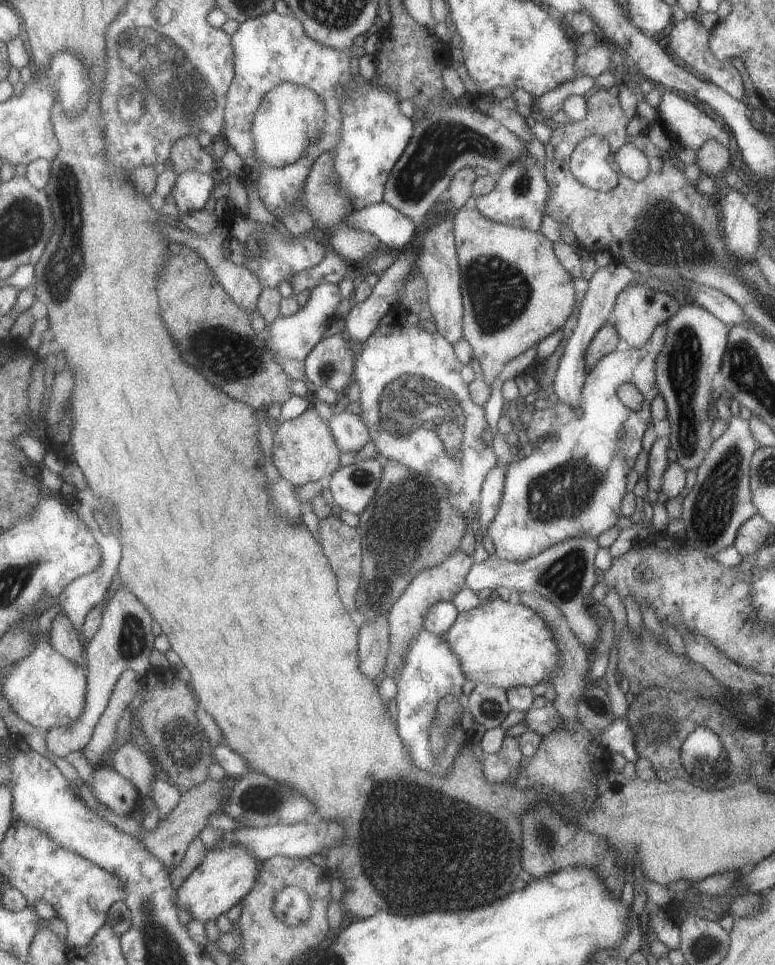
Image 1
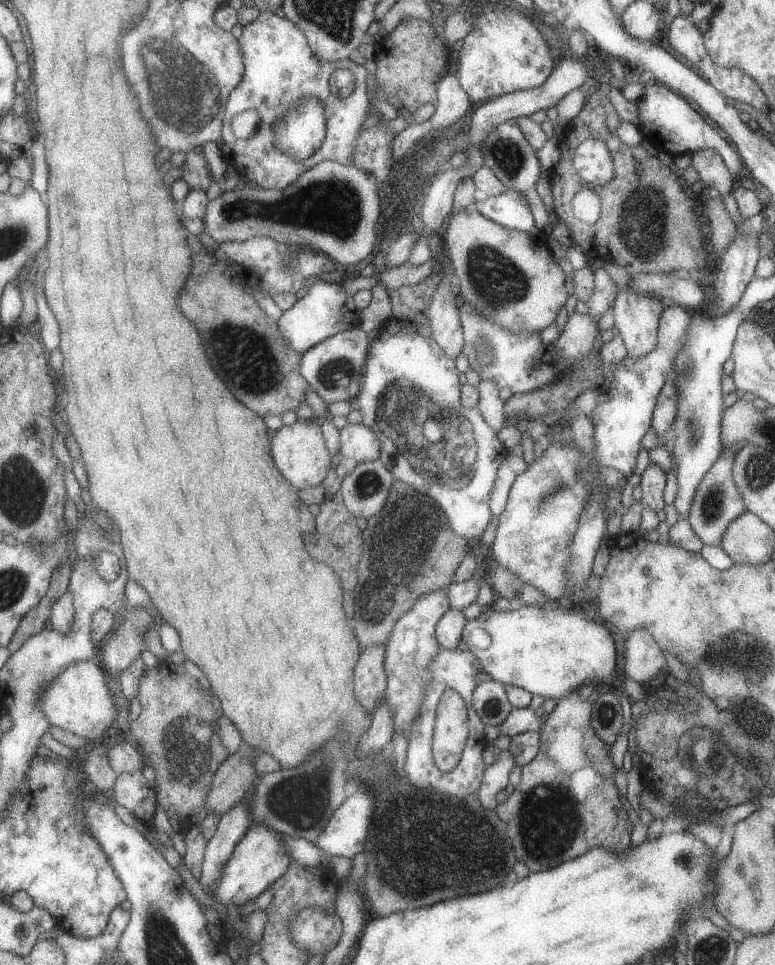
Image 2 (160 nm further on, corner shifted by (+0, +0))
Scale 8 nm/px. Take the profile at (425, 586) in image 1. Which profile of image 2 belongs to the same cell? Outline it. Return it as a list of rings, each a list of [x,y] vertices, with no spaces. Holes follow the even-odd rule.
[[[450,586],[423,595],[418,603],[405,615],[392,632],[390,641],[386,644],[386,667],[388,674],[388,689],[385,702],[391,707],[394,718],[394,730],[405,735],[424,712],[424,701],[430,683],[434,680],[431,666],[442,645],[438,639],[439,621],[452,609],[449,596]]]

